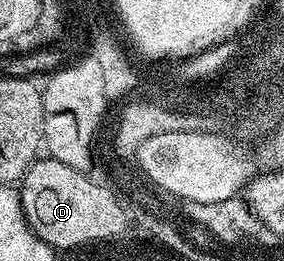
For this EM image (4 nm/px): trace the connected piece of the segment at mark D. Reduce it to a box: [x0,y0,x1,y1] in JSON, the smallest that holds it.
[20,157,122,245]

